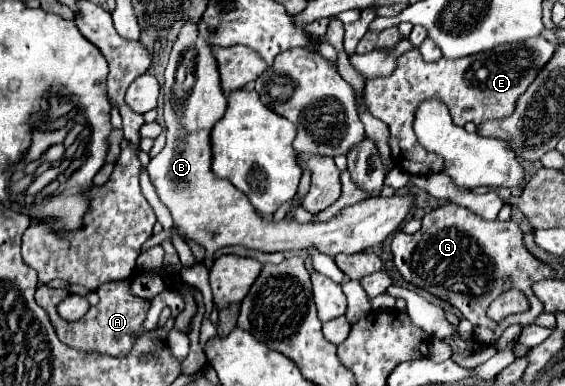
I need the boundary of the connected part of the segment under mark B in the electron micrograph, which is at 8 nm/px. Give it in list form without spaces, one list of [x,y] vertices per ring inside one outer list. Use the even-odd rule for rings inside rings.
[[[190,18],[184,22],[172,46],[164,78],[164,120],[168,140],[164,150],[150,160],[148,174],[160,200],[172,212],[176,228],[206,248],[203,263],[208,271],[214,264],[214,252],[234,244],[258,252],[292,252],[314,246],[318,252],[332,258],[340,252],[358,254],[374,244],[380,244],[388,234],[392,234],[412,208],[414,196],[410,194],[392,198],[380,196],[348,206],[326,222],[298,224],[296,220],[262,220],[254,206],[250,206],[246,194],[234,190],[232,182],[212,174],[210,132],[226,112],[226,96],[220,88],[218,62],[212,52],[212,42],[200,36],[198,22],[192,22]]]

